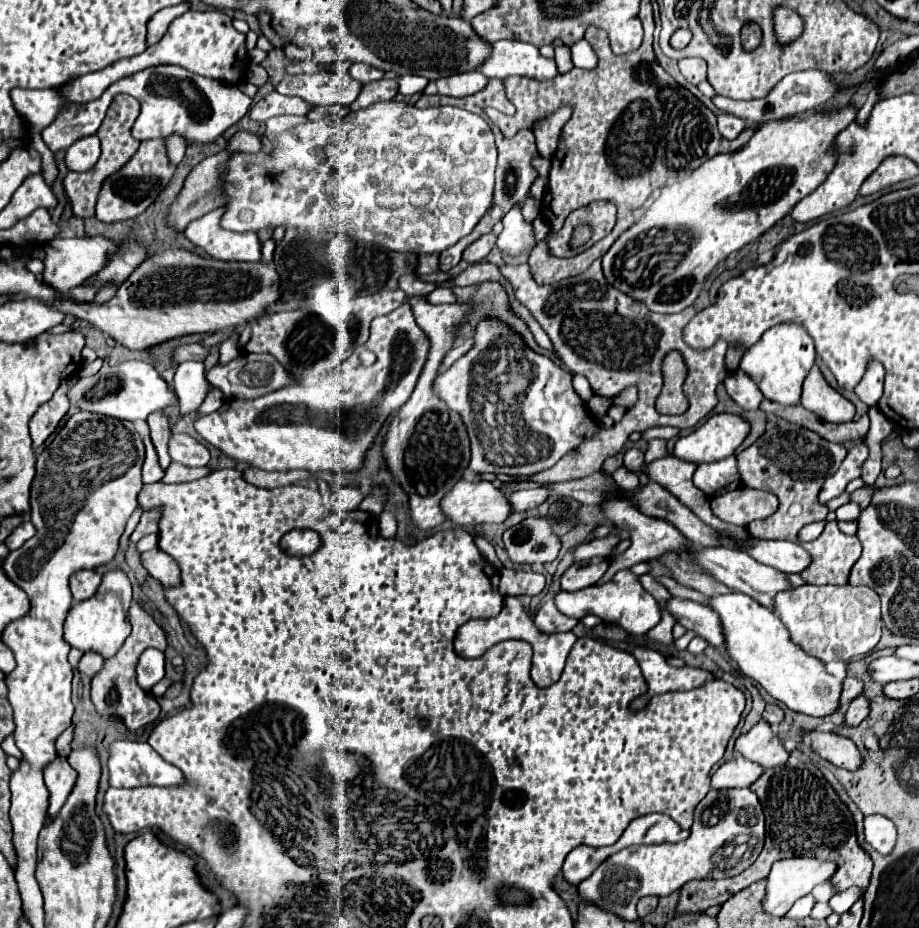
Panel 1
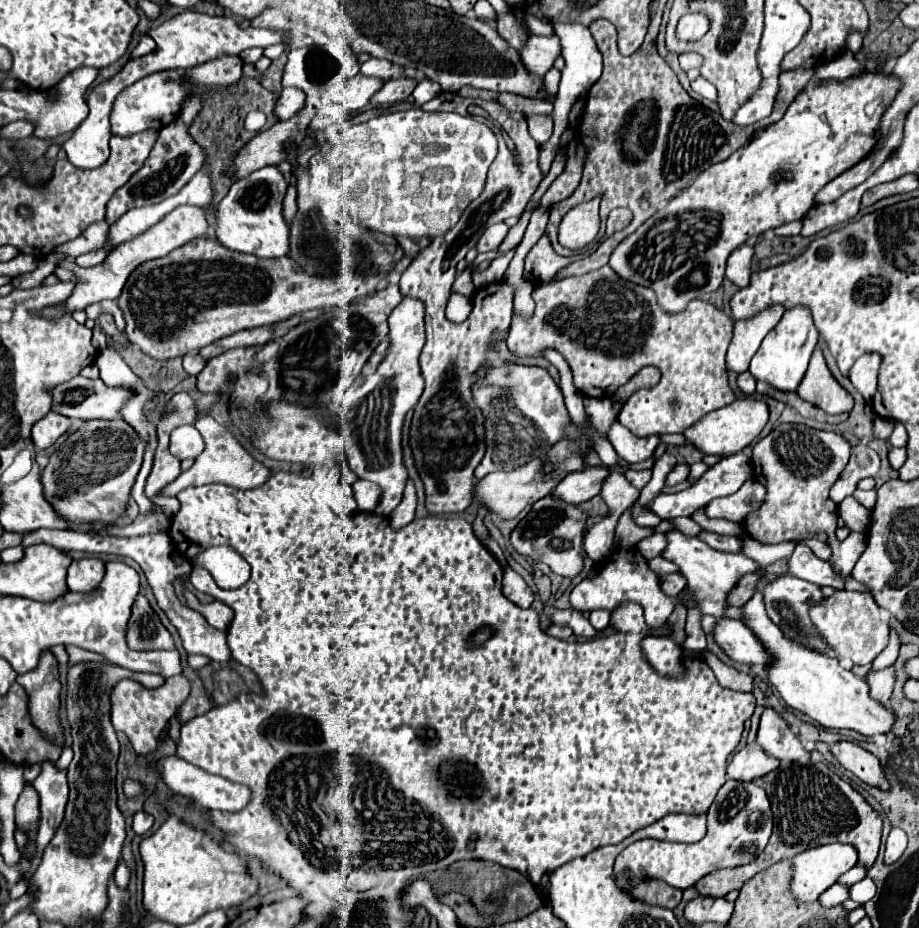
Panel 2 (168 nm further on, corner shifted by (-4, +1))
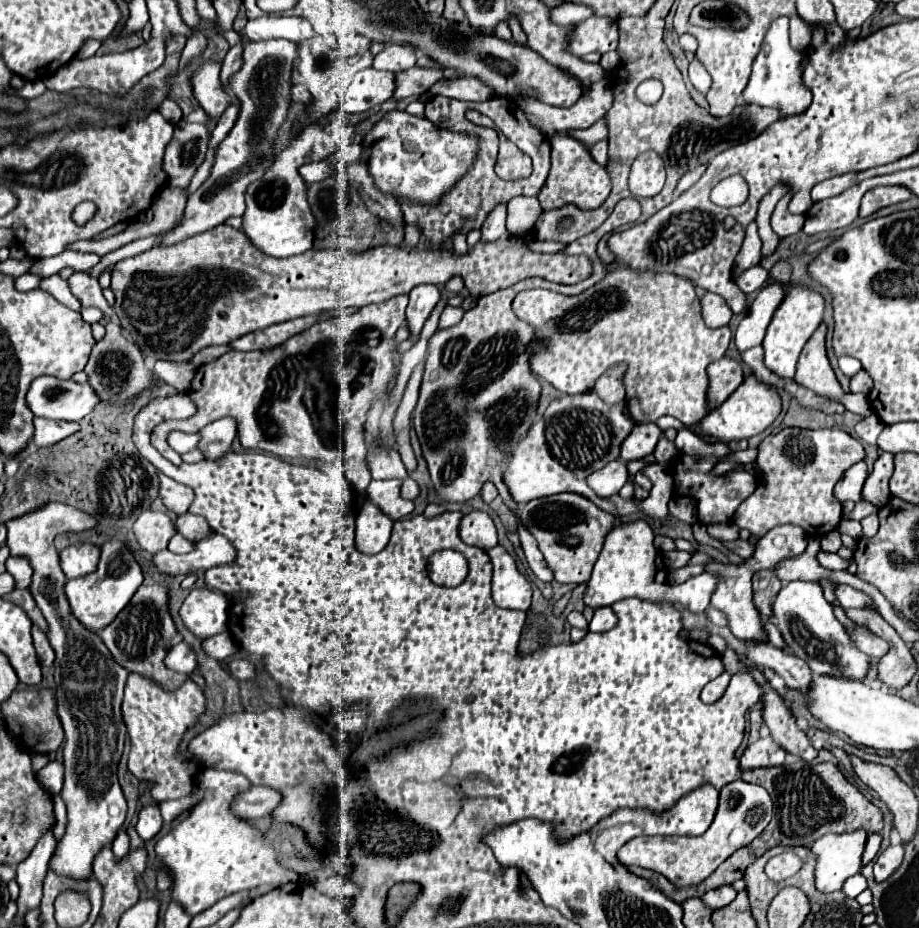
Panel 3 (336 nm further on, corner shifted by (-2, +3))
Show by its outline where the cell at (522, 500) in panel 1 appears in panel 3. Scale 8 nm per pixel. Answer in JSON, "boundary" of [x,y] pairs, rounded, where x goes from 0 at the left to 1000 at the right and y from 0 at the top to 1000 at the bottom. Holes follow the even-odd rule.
{"boundary":[[[667,496],[665,500],[656,502],[654,506],[647,506],[643,513],[639,513],[639,522],[645,530],[650,530],[650,534],[661,537],[671,532],[678,522],[682,519],[684,509],[680,504],[680,500],[676,496]]]}

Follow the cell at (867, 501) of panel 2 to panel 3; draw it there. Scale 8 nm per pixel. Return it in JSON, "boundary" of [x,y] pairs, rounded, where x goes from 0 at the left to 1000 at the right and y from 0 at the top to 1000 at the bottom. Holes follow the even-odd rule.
{"boundary":[[[935,539],[933,543],[930,543],[930,550],[924,554],[924,558],[928,558],[928,560],[939,560],[941,556],[946,556],[946,554],[952,554],[956,547],[952,547],[948,541],[941,541],[941,539]]]}

